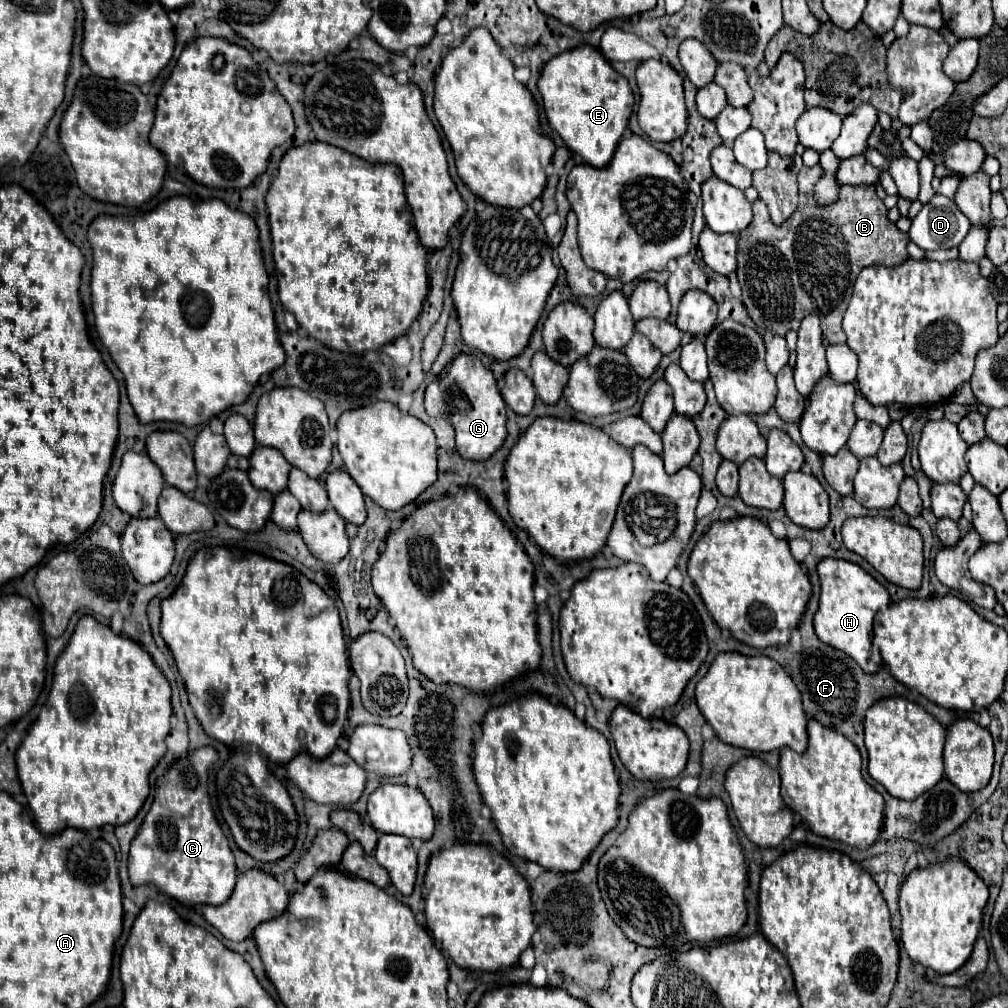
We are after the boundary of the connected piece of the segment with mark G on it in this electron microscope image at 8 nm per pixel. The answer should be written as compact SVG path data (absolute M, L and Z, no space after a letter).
M457 355L441 377L435 377L425 391L425 409L431 417L445 417L457 433L457 453L463 459L485 461L507 437L507 405L497 389L493 373L473 355Z

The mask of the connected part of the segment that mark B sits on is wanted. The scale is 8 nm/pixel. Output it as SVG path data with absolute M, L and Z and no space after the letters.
M819 163L815 167L803 167L799 171L799 205L785 221L785 225L773 225L769 219L769 211L761 199L753 203L753 221L749 227L739 233L739 249L737 249L737 279L743 291L743 303L749 311L751 321L769 333L797 331L799 323L805 315L817 313L821 317L821 331L829 339L829 343L845 343L845 333L841 329L841 321L853 291L853 281L857 273L869 265L901 265L907 255L907 241L909 235L899 231L893 221L887 217L887 207L877 197L873 185L841 185L841 197L833 201L833 205L819 207L813 201L813 185L821 179Z

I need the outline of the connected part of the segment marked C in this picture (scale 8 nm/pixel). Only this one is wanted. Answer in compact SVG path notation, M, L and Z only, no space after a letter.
M199 747L189 751L187 757L177 759L163 777L155 783L155 801L131 845L129 855L129 879L133 885L155 883L163 893L175 897L183 905L223 905L233 893L237 881L235 857L229 847L227 837L223 835L221 825L215 819L211 809L211 797L207 787L209 769L219 761L219 755L213 747Z

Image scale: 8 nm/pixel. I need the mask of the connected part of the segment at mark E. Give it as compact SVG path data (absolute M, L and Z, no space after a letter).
M579 45L545 63L537 89L543 97L547 121L561 135L565 145L585 163L605 167L613 157L635 103L627 79L619 75L595 47Z

